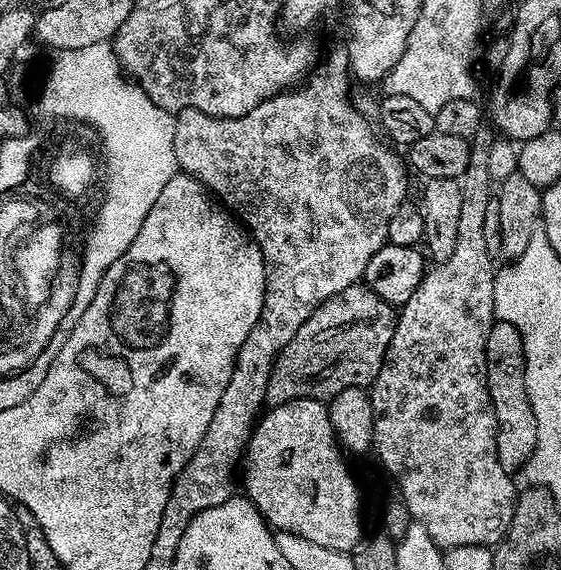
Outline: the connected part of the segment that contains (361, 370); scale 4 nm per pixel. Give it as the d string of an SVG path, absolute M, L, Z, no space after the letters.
M364 283L343 287L331 299L327 299L317 310L291 335L291 343L279 351L273 361L273 370L267 383L265 405L272 407L294 401L300 397L328 402L339 391L347 391L347 387L369 387L379 375L381 364L385 358L387 347L391 343L391 335L395 335L398 310L388 305L375 291L371 291Z

